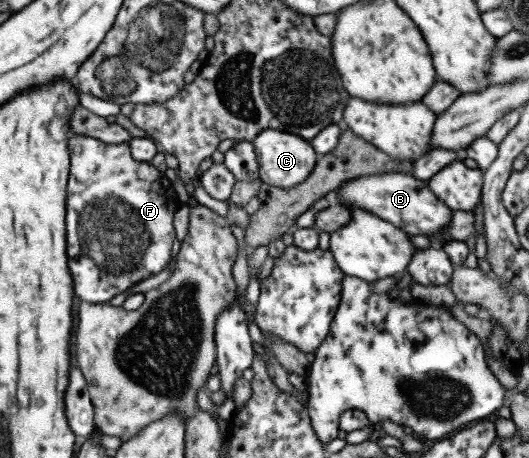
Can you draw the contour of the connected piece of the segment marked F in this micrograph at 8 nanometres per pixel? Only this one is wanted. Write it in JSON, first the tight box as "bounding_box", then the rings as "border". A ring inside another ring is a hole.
{"bounding_box":[65,134,183,304],"border":[[[71,134],[68,141],[68,148],[70,176],[67,182],[65,228],[68,267],[70,268],[70,273],[72,273],[74,293],[81,302],[88,304],[108,304],[115,296],[128,291],[134,284],[140,283],[150,278],[150,276],[168,269],[168,265],[171,263],[172,246],[176,240],[172,220],[174,214],[176,214],[176,210],[178,210],[183,203],[180,202],[180,198],[176,197],[176,190],[172,187],[172,181],[170,181],[161,170],[158,170],[151,162],[138,162],[132,158],[128,142],[106,143],[88,135]]]}

